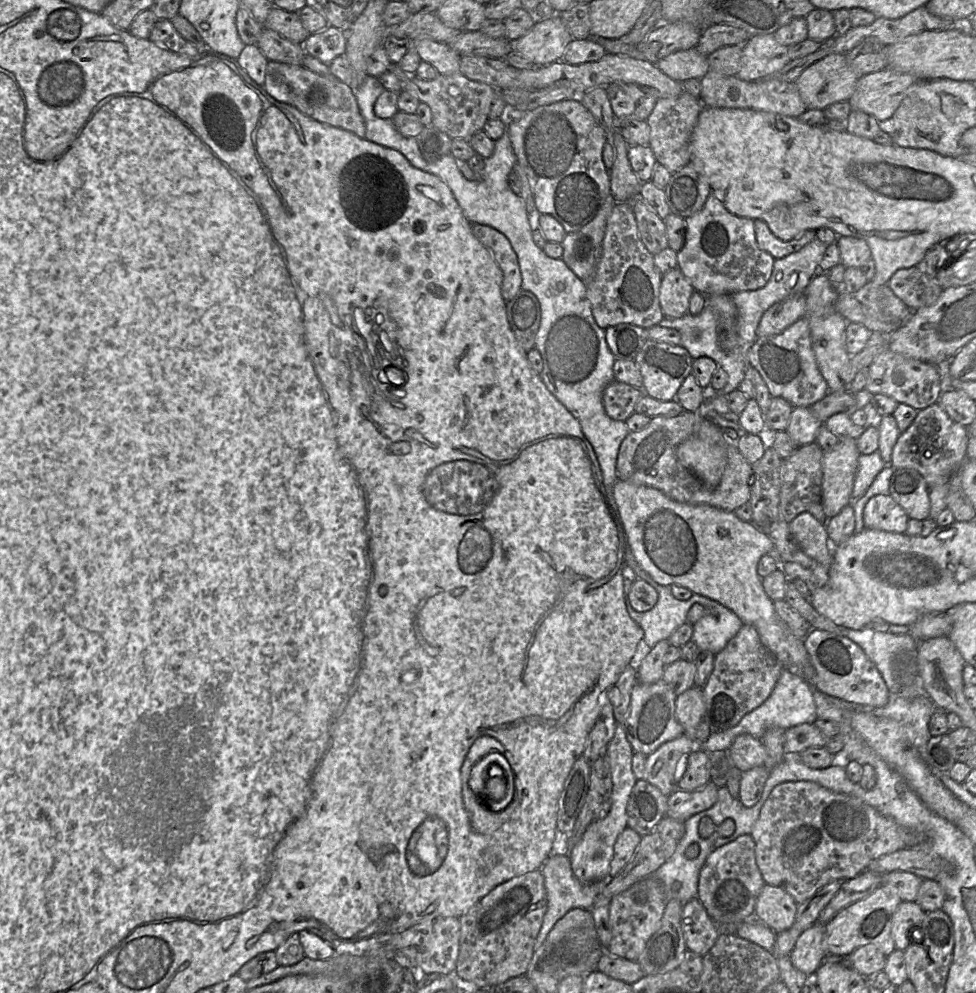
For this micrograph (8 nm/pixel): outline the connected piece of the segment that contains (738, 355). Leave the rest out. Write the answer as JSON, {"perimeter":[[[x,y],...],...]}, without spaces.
{"perimeter":[[[815,238],[799,251],[783,258],[775,259],[772,274],[762,288],[752,291],[739,291],[731,294],[731,299],[737,308],[737,318],[735,325],[728,327],[727,330],[721,331],[721,324],[714,311],[707,304],[701,313],[697,315],[686,313],[680,318],[664,317],[658,323],[662,327],[673,328],[680,333],[680,345],[689,352],[693,360],[699,357],[709,357],[727,372],[728,381],[721,391],[705,389],[706,400],[702,403],[698,411],[698,413],[711,420],[718,427],[733,428],[739,437],[747,433],[738,422],[729,421],[712,410],[707,403],[707,399],[715,394],[727,395],[733,390],[738,389],[739,384],[745,378],[745,370],[749,364],[747,360],[748,351],[758,338],[756,331],[762,315],[773,304],[794,295],[804,294],[811,279],[816,274],[821,273],[819,271],[819,264],[827,247],[828,245],[818,238]]]}

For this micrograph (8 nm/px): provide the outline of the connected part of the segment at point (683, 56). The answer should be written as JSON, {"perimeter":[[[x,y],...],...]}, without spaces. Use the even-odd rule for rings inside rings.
{"perimeter":[[[695,47],[671,53],[657,61],[655,65],[668,77],[681,83],[691,78],[702,79],[710,70],[707,56],[699,53]]]}

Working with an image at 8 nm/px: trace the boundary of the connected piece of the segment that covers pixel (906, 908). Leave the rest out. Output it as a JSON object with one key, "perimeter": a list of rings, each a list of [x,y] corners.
{"perimeter":[[[902,901],[892,919],[891,936],[896,949],[905,949],[914,941],[914,928],[920,927],[926,912],[914,901]]]}

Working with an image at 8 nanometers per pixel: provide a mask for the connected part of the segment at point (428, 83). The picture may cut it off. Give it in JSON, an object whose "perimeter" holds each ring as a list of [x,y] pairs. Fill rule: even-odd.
{"perimeter":[[[460,73],[439,74],[433,80],[423,80],[413,75],[403,83],[402,91],[427,104],[432,112],[431,125],[451,139],[469,139],[474,133],[482,130],[489,119],[490,109],[498,92],[492,86],[470,80]]]}

